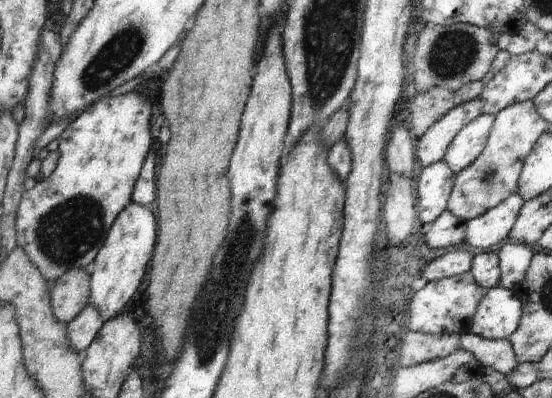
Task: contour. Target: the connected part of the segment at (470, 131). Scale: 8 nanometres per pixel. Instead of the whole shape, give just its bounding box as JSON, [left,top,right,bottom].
[443,115,494,174]

